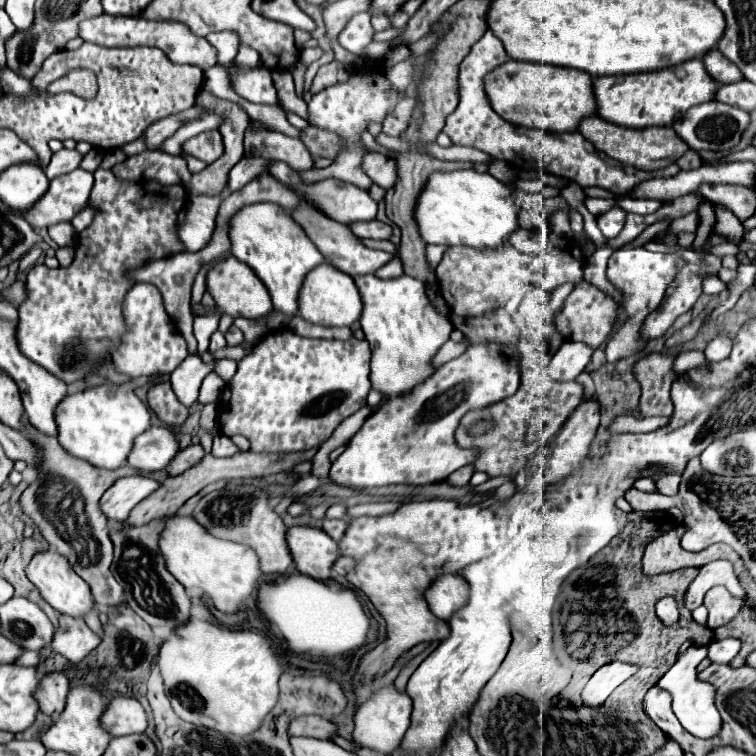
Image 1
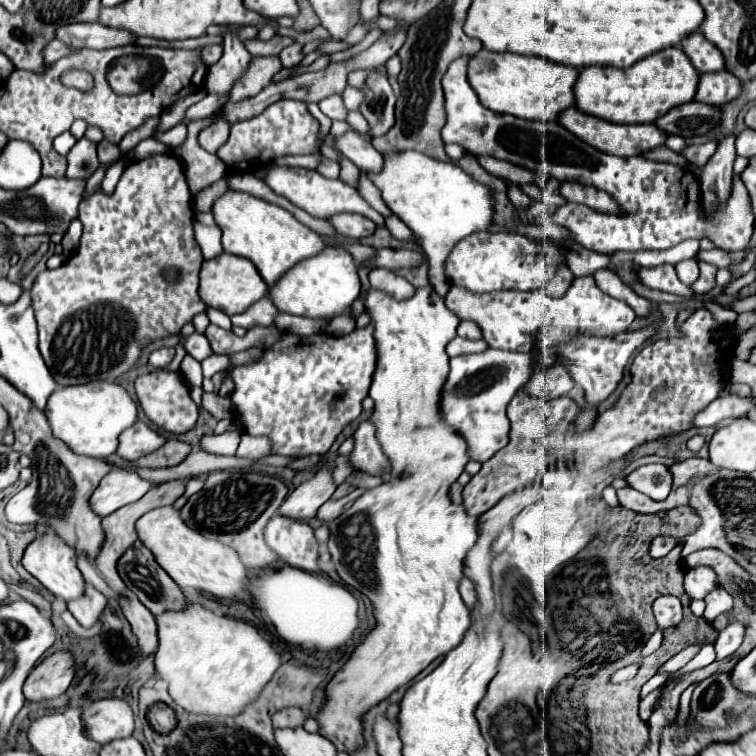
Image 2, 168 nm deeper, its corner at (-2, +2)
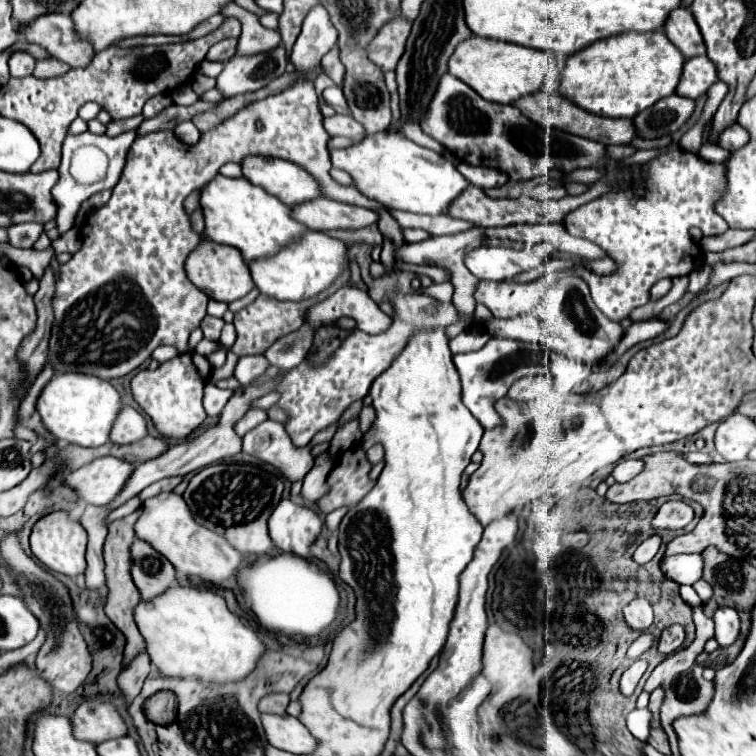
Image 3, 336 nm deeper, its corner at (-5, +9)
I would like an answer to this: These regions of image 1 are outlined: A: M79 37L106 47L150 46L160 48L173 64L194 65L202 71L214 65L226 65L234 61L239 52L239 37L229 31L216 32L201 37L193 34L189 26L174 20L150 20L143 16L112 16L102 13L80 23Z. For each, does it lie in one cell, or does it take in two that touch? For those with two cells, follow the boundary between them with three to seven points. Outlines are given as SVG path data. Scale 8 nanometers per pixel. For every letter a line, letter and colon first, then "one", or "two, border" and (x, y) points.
A: two, border (205, 36), (215, 50), (217, 64)

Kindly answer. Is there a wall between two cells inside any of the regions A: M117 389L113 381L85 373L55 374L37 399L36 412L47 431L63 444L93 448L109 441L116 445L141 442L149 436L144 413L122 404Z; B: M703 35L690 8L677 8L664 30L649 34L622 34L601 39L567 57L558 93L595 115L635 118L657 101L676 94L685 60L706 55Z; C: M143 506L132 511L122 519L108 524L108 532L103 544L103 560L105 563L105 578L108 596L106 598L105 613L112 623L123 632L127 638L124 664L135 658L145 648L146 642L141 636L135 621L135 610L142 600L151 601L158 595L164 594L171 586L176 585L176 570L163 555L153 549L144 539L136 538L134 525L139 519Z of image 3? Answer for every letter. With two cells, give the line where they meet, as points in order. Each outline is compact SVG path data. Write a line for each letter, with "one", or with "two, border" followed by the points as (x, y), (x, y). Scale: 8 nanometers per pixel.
A: two, border (124, 405), (112, 425), (108, 436), (110, 440)
B: two, border (664, 30), (663, 32), (666, 37), (685, 59)
C: two, border (136, 538), (131, 543), (129, 550), (129, 571), (130, 577), (142, 599)

